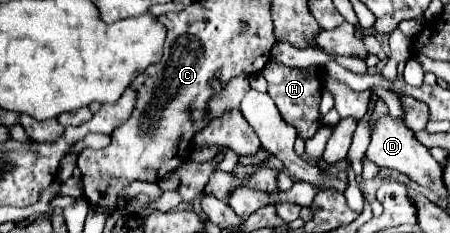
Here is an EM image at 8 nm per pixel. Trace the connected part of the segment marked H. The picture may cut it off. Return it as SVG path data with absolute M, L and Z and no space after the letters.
M270 61L262 75L268 81L268 95L274 99L280 115L284 115L284 121L296 127L298 137L310 139L318 127L320 127L320 113L318 113L318 103L320 103L320 91L322 91L322 77L318 75L316 67L310 69L290 69L282 63Z

